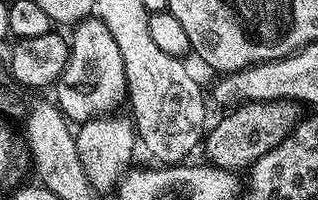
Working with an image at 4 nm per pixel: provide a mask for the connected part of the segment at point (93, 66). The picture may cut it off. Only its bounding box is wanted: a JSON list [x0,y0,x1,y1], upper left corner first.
[53,18,127,118]

